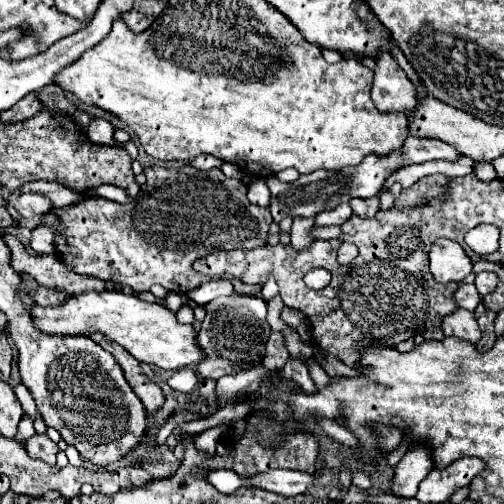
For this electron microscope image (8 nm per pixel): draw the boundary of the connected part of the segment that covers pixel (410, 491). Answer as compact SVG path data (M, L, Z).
M412 446L394 468L392 476L392 494L396 498L414 498L418 492L418 484L428 476L432 470L430 452L424 446Z

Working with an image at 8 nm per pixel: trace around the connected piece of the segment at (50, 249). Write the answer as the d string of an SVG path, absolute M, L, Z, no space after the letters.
M34 228L32 230L32 236L30 236L30 248L36 252L36 254L54 254L54 234L50 232L50 228Z

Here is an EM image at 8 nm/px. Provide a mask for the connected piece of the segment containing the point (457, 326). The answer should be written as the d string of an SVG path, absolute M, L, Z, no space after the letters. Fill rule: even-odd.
M458 308L454 314L446 316L442 320L442 332L444 336L456 336L460 340L468 340L468 342L478 342L480 340L480 328L478 322L474 318L472 312Z

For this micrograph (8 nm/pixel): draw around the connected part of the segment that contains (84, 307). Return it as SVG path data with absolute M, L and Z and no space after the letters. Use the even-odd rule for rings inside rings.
M122 290L104 292L82 292L66 298L58 306L38 306L30 308L34 326L44 334L56 336L90 336L94 332L104 334L108 340L120 344L138 362L154 364L162 370L180 370L186 366L196 366L204 360L204 352L196 344L196 330L192 324L178 324L176 316L162 304L150 304L134 294L124 294Z

